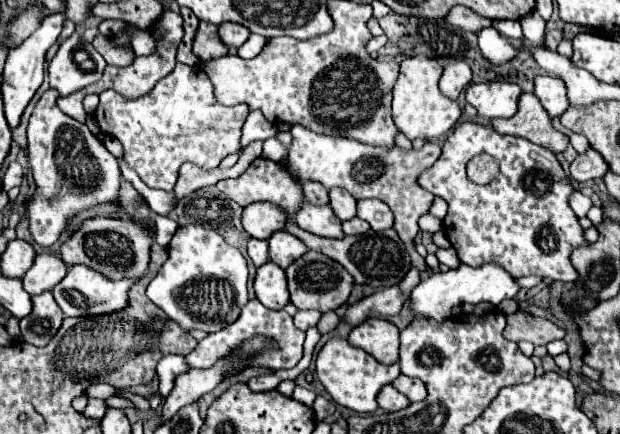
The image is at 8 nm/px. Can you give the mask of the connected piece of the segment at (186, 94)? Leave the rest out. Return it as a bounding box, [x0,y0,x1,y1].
[94,63,248,191]

